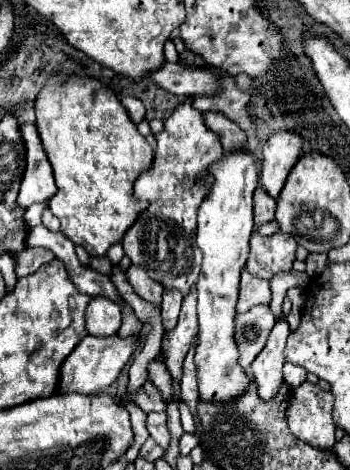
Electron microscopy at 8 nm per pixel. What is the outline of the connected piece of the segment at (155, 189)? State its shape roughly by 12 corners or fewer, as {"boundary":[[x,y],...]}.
{"boundary":[[187,99],[135,181],[149,205],[123,249],[165,289],[189,293],[195,217],[219,137]]}

